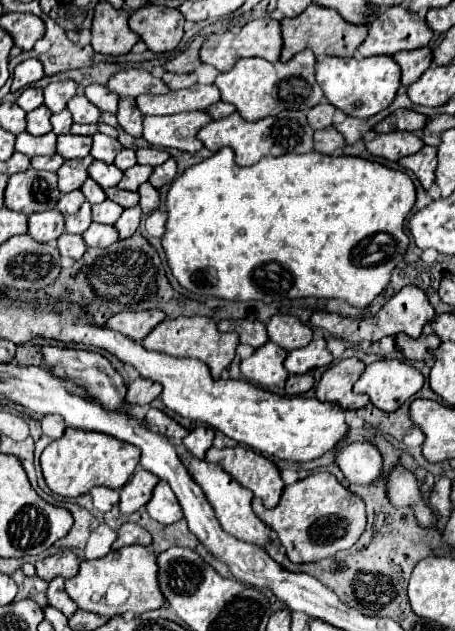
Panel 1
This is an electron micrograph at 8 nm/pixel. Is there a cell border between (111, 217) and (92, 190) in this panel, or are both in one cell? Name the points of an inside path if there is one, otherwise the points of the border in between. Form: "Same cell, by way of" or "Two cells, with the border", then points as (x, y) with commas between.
Two cells, with the border (92, 205), (104, 202), (107, 199)

